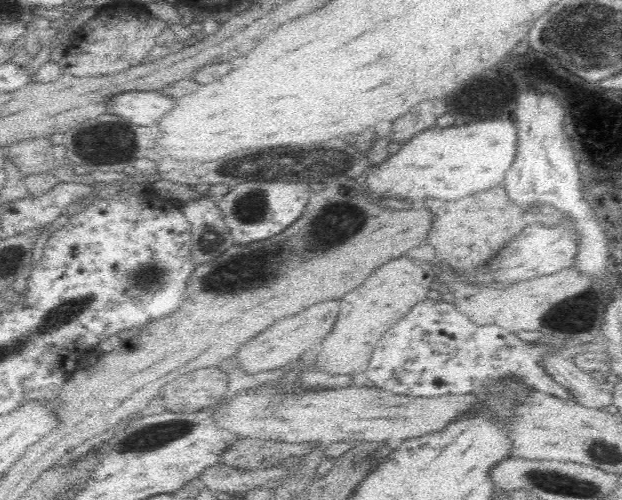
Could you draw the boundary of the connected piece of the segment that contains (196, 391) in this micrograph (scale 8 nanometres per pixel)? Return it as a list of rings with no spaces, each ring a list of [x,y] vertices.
[[[193,370],[169,382],[161,394],[167,410],[195,412],[225,394],[225,374],[221,374],[221,370]]]

